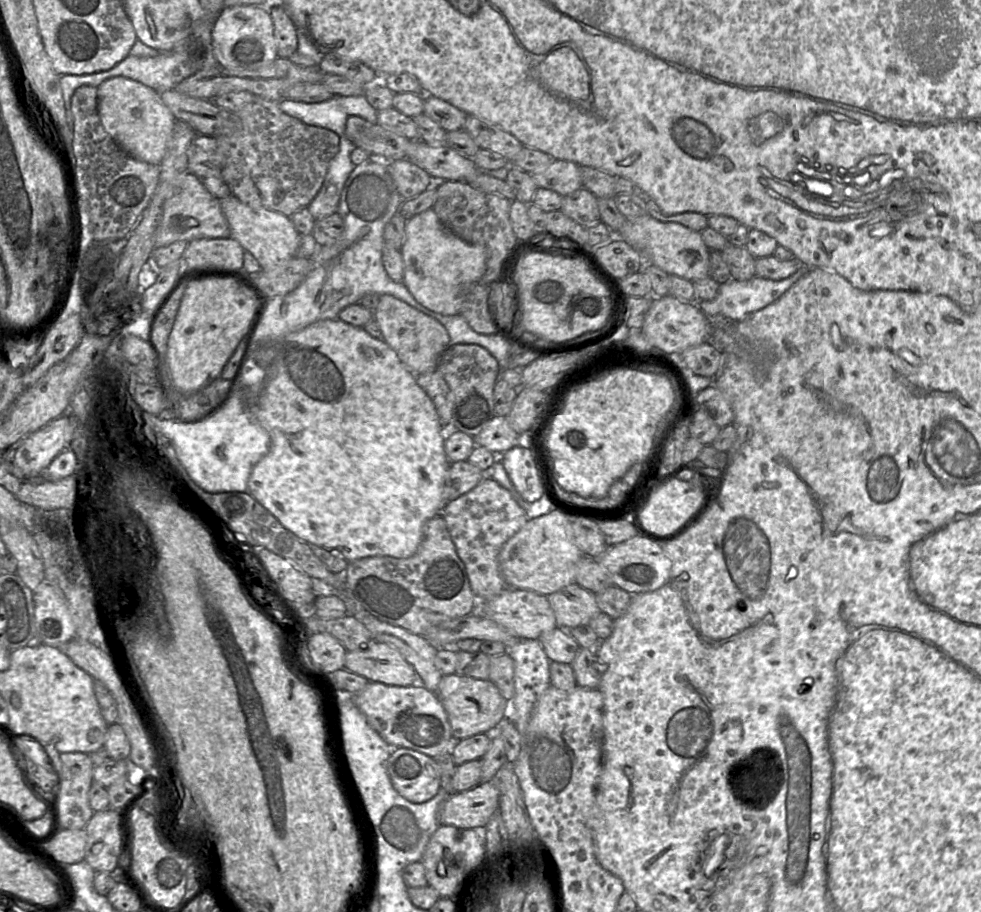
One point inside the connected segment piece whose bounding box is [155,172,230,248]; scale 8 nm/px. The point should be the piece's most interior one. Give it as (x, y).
(193, 213)

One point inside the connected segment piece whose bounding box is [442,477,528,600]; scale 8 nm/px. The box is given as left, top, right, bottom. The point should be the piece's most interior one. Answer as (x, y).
(481, 521)

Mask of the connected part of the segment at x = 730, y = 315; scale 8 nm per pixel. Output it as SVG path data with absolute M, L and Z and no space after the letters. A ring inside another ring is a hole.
M800 266L794 274L783 280L771 280L756 276L746 281L731 279L726 283L720 284L719 293L714 299L695 303L708 318L723 318L732 323L739 322L779 299L807 273L807 269Z

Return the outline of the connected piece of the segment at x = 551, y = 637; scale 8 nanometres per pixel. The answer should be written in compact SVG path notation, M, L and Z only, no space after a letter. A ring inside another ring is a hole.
M558 626L543 633L538 640L550 662L571 664L580 648L567 631Z

